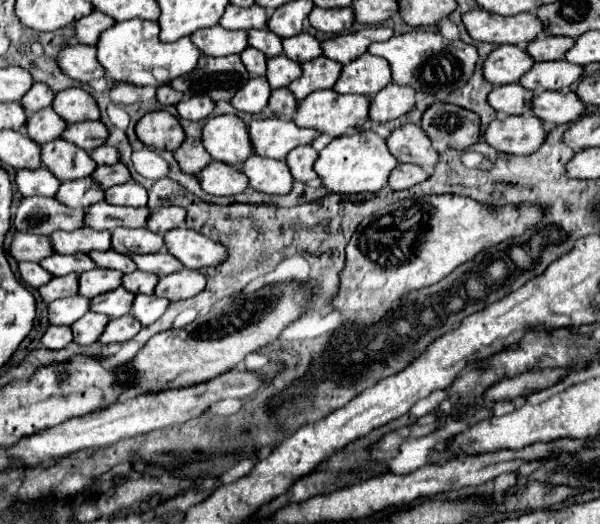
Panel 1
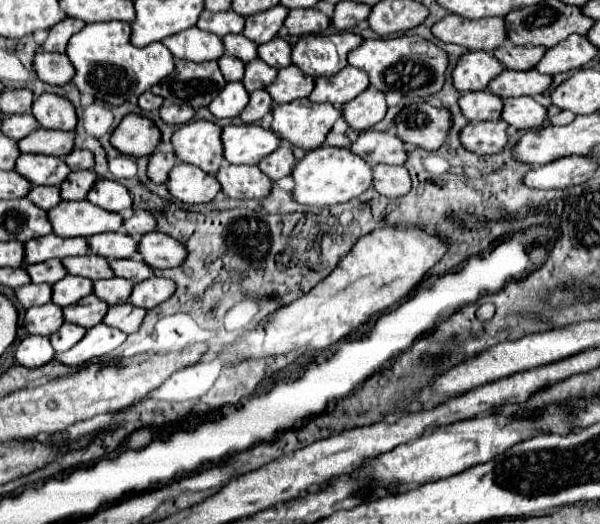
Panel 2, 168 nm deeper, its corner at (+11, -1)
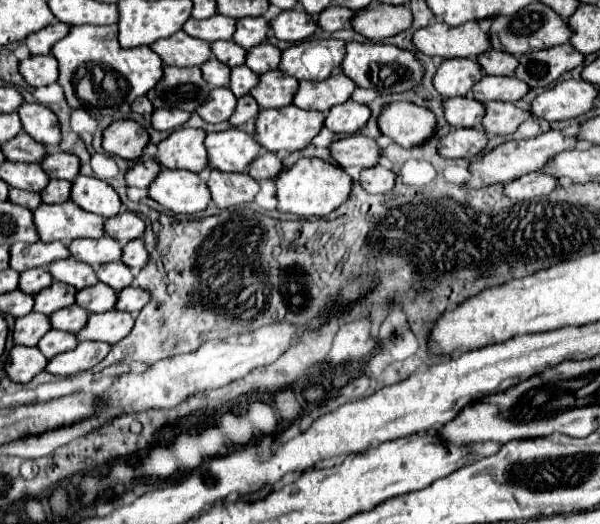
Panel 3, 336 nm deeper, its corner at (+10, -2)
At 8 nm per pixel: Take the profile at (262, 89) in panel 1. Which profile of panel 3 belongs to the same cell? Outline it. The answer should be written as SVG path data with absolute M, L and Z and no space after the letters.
M216 87L210 91L210 99L202 107L198 107L196 113L206 123L220 123L220 121L226 121L234 113L234 105L236 105L236 97L230 93L230 89Z

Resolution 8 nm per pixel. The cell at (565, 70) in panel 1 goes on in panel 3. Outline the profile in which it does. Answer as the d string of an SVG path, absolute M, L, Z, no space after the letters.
M484 75L484 79L480 79L474 87L472 87L472 97L480 103L488 103L488 101L518 101L520 97L524 97L528 93L530 87L526 87L526 83L522 83L516 77L492 77L492 75Z

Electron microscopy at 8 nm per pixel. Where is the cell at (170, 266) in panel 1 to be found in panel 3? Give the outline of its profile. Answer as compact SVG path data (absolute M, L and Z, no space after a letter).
M104 263L96 269L96 275L98 275L98 281L106 283L114 291L122 291L134 279L134 273L124 263Z

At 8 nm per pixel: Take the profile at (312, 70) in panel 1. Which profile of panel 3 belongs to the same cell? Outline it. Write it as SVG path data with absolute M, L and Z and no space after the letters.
M274 69L270 73L260 75L260 81L250 91L250 95L258 101L262 109L280 109L292 103L296 89L298 79L290 79L290 75L282 75L282 71Z

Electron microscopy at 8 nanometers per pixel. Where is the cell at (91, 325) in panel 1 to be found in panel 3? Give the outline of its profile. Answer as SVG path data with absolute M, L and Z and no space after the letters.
M50 329L46 333L46 337L42 341L38 341L38 349L42 351L42 355L46 355L46 359L52 359L64 351L70 351L78 345L76 335L66 333L66 331L58 331L58 329Z

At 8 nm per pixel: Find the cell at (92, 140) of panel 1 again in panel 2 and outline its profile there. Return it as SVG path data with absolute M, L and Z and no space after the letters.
M35 130L19 142L21 152L29 154L53 154L59 158L69 156L69 150L75 148L75 130Z

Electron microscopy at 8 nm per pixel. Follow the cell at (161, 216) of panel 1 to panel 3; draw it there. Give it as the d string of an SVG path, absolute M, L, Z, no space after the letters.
M124 211L106 219L106 235L116 239L118 243L128 243L132 239L138 239L142 237L142 233L144 233L144 221L132 211Z

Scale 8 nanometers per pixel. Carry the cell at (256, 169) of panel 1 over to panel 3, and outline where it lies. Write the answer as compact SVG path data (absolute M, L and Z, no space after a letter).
M212 169L208 179L208 189L212 203L218 209L228 209L236 205L244 205L254 201L256 193L260 191L258 181L244 173L222 173L218 169Z

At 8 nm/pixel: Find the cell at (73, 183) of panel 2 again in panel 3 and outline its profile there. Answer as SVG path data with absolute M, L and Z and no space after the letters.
M50 179L46 189L40 191L42 203L64 203L70 199L70 181L60 181L60 179Z

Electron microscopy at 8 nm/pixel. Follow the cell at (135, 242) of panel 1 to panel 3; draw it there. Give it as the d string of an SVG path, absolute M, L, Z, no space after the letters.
M102 237L102 239L74 239L68 245L68 251L74 259L88 263L90 267L98 267L102 263L110 261L120 261L122 255L122 245L116 239Z

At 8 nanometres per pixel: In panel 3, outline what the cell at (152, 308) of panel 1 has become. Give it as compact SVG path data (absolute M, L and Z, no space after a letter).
M106 311L100 315L88 315L86 327L78 331L78 341L102 341L108 345L124 339L134 325L134 317L122 311Z

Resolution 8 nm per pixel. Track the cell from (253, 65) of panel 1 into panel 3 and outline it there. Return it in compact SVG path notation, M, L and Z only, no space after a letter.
M210 57L206 63L202 63L202 77L210 87L226 87L230 83L230 69L224 63L218 63L218 59Z

